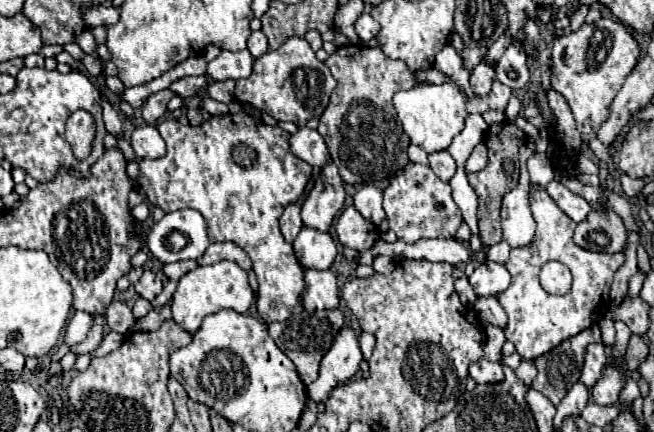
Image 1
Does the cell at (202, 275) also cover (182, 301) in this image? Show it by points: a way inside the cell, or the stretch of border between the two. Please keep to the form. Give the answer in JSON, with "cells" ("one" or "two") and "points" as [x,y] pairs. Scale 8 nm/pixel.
{"cells":"one","points":[[200,293]]}

